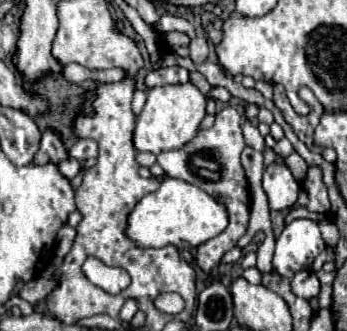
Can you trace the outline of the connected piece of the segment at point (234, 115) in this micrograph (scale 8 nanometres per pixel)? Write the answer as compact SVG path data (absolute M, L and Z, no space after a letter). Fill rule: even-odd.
M227 106L221 112L217 112L215 124L209 130L199 130L199 134L187 146L183 146L181 150L161 152L157 156L157 162L161 164L167 176L191 182L207 190L211 196L217 196L227 206L227 212L229 212L227 230L223 230L219 236L211 238L211 242L205 242L203 246L197 248L197 264L205 270L205 274L209 274L211 268L219 264L221 256L237 244L237 240L245 234L247 224L249 224L251 196L249 196L245 170L239 160L243 148L245 148L245 140L241 134L241 116L233 106Z

